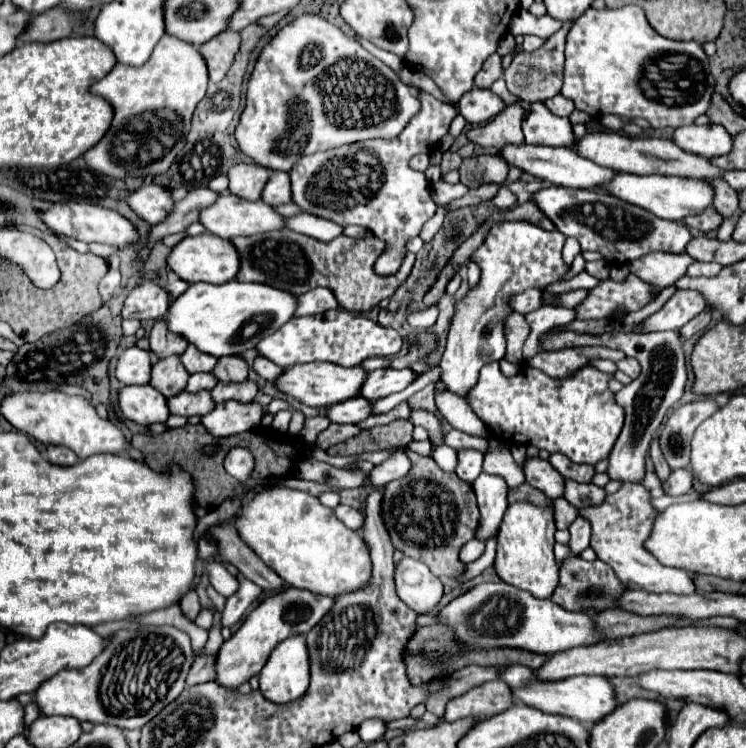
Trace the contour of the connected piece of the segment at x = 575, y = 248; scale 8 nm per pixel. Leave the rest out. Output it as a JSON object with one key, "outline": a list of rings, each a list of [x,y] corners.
{"outline":[[[568,238],[568,240],[566,240],[566,244],[564,244],[564,250],[562,250],[562,260],[564,260],[564,264],[566,264],[566,266],[570,266],[570,264],[572,264],[572,260],[574,260],[580,252],[582,252],[582,250],[580,250],[580,246],[578,246],[578,240]]]}

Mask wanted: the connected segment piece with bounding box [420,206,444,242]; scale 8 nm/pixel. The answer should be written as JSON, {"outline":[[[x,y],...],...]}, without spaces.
{"outline":[[[438,206],[438,212],[436,212],[436,214],[422,226],[422,230],[420,230],[420,238],[422,238],[424,242],[430,242],[430,240],[436,236],[436,232],[440,230],[442,222],[444,222],[444,208]]]}

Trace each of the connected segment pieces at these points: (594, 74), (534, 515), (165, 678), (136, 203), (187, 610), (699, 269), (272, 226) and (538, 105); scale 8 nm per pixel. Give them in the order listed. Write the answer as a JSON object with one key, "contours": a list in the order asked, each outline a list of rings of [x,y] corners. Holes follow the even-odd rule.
{"contours":[[[[624,6],[618,10],[594,10],[588,8],[572,26],[568,38],[566,38],[566,64],[564,64],[564,86],[562,86],[562,94],[566,98],[572,98],[576,108],[590,114],[590,116],[602,116],[602,114],[616,114],[628,120],[634,118],[644,118],[650,122],[652,128],[666,128],[662,124],[670,124],[670,128],[678,128],[684,124],[692,124],[698,116],[706,114],[706,110],[710,108],[710,98],[714,94],[714,76],[710,74],[710,66],[708,66],[708,56],[704,54],[702,46],[698,42],[676,42],[676,40],[668,40],[664,36],[660,36],[646,20],[644,12],[638,6]],[[670,58],[678,58],[682,62],[682,68],[672,72],[668,68],[664,80],[668,84],[662,82],[652,82],[644,78],[644,66],[646,62],[656,62],[662,68],[662,62],[666,64],[666,60]]],[[[516,502],[508,506],[496,546],[494,570],[502,582],[530,592],[534,598],[550,598],[558,586],[558,564],[554,558],[554,512],[550,506],[530,506],[530,502]]],[[[138,626],[136,630],[118,630],[110,636],[102,654],[82,670],[62,670],[50,682],[42,684],[36,692],[36,702],[44,716],[72,716],[76,720],[88,720],[92,724],[110,722],[114,726],[134,730],[150,722],[162,708],[166,708],[186,686],[188,670],[194,662],[190,638],[186,632],[174,626]]],[[[158,184],[140,186],[132,194],[128,194],[126,202],[132,208],[132,212],[148,224],[162,222],[162,218],[174,208],[170,190],[164,190],[164,186]]],[[[188,592],[188,594],[180,600],[180,608],[182,608],[182,612],[184,612],[190,620],[194,620],[194,618],[198,616],[198,612],[200,612],[198,594],[196,594],[196,592]]],[[[694,262],[688,266],[686,276],[716,276],[722,270],[716,262]]],[[[234,194],[220,196],[212,206],[200,210],[198,222],[218,238],[254,236],[284,228],[284,218],[266,202],[246,202]]],[[[532,102],[530,112],[522,122],[526,144],[544,144],[544,146],[572,146],[574,132],[568,118],[552,114],[544,102]]]]}

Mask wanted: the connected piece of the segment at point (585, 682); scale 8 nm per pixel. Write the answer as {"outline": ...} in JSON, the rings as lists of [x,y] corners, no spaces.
{"outline":[[[506,666],[500,678],[514,690],[514,696],[524,704],[532,708],[540,708],[542,712],[548,714],[570,716],[588,726],[600,722],[606,714],[610,714],[618,706],[614,686],[604,676],[572,676],[562,682],[538,682],[534,672],[526,670],[526,666]]]}

